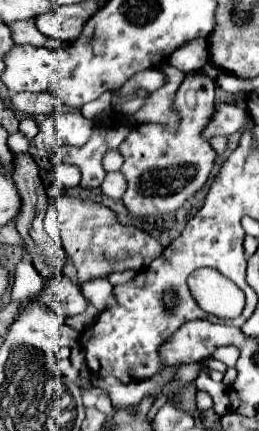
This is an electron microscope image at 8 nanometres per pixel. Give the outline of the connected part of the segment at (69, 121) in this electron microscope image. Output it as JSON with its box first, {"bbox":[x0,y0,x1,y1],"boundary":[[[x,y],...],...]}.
{"bbox":[53,110,93,146],"boundary":[[[59,110],[53,114],[57,124],[57,134],[63,144],[69,146],[81,146],[85,140],[89,140],[89,132],[93,132],[91,120],[83,118],[79,112],[73,110]]]}

